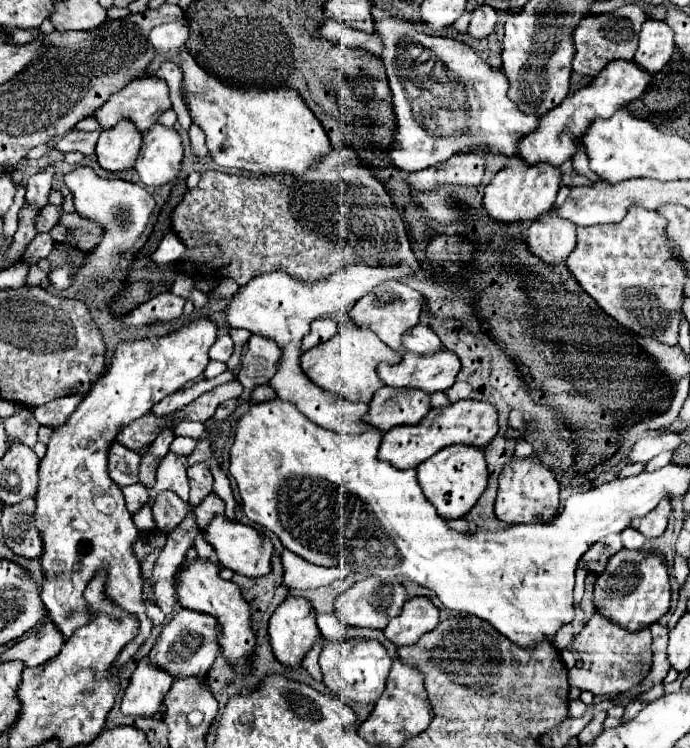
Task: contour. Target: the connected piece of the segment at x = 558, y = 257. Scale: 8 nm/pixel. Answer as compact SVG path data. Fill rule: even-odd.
M542 214L526 230L526 242L528 242L530 252L540 256L544 262L548 262L548 264L564 264L566 256L576 246L576 224L570 224L570 220L562 220L562 216Z

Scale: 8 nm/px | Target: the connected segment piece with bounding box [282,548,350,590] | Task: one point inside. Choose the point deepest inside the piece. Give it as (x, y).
(298, 574)

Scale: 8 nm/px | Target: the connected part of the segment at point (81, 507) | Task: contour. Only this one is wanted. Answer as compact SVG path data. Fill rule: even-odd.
M206 316L192 320L188 324L182 324L178 330L158 336L158 338L140 338L140 340L124 340L116 344L116 350L112 354L112 362L106 370L106 374L94 384L94 388L88 392L88 396L78 404L76 412L66 420L64 426L56 426L54 434L48 442L48 452L40 460L40 484L36 492L36 528L42 534L44 540L44 554L42 554L42 568L46 570L46 582L42 584L42 602L48 610L50 620L58 626L58 630L64 634L64 638L70 638L72 632L90 620L86 602L82 598L82 592L90 578L100 570L108 568L108 582L106 592L108 596L126 612L138 616L140 620L140 634L134 642L130 642L114 666L120 670L138 650L138 646L150 636L152 622L144 612L142 604L142 578L140 578L140 564L132 552L132 544L138 536L138 528L132 522L132 516L128 514L124 506L124 496L118 488L118 484L108 476L108 464L106 454L112 440L116 440L118 428L124 424L136 420L138 416L152 410L154 404L158 404L162 398L178 392L184 388L190 380L198 378L204 368L208 366L208 350L218 338L218 324Z

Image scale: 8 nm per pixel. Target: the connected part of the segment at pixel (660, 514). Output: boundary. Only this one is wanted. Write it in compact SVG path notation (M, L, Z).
M670 498L660 500L658 508L654 508L650 514L646 514L644 518L636 518L630 522L632 528L636 528L638 532L642 532L646 538L656 538L666 530L666 522L668 522L668 514L670 514L672 506L670 506Z

